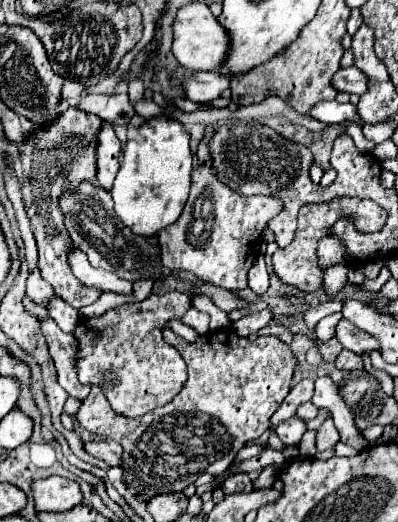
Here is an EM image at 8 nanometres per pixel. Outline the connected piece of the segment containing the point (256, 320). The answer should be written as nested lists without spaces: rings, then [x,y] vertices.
[[[266,308],[260,313],[249,314],[233,322],[232,327],[239,336],[248,337],[252,332],[257,332],[261,328],[268,326],[273,316],[273,310]]]

